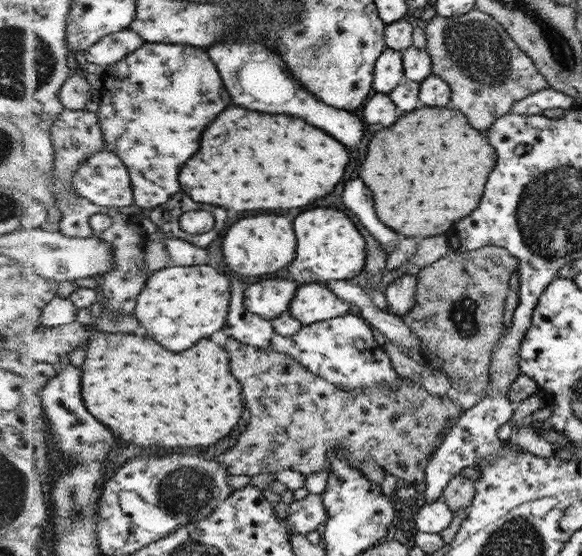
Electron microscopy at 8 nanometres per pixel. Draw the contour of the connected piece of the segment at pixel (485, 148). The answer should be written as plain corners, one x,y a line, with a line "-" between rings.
423,107
405,113
371,139
359,179
373,189
377,213
387,227
421,239
446,234
453,223
475,211
495,159
487,137
473,129
461,111

